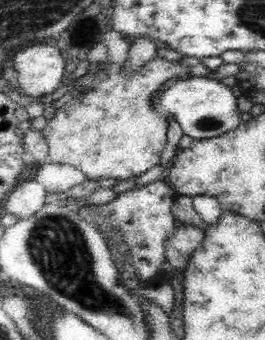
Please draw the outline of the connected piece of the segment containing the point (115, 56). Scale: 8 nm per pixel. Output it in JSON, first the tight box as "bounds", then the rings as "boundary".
{"bounds":[43,29,188,179],"boundary":[[[113,29],[104,33],[100,42],[107,47],[108,61],[97,69],[96,77],[92,84],[84,88],[88,93],[80,99],[71,99],[62,108],[56,111],[54,117],[47,121],[46,127],[43,129],[46,143],[49,147],[48,159],[52,163],[60,165],[68,164],[80,171],[84,172],[87,179],[128,179],[129,177],[141,176],[148,169],[160,163],[162,151],[166,147],[166,122],[167,115],[162,112],[162,108],[157,102],[150,97],[152,93],[163,88],[164,81],[180,75],[180,77],[188,75],[188,68],[160,59],[156,57],[154,61],[146,63],[144,67],[135,72],[124,72],[120,70],[121,66],[126,62],[127,51],[131,42],[126,41],[122,34]]]}

